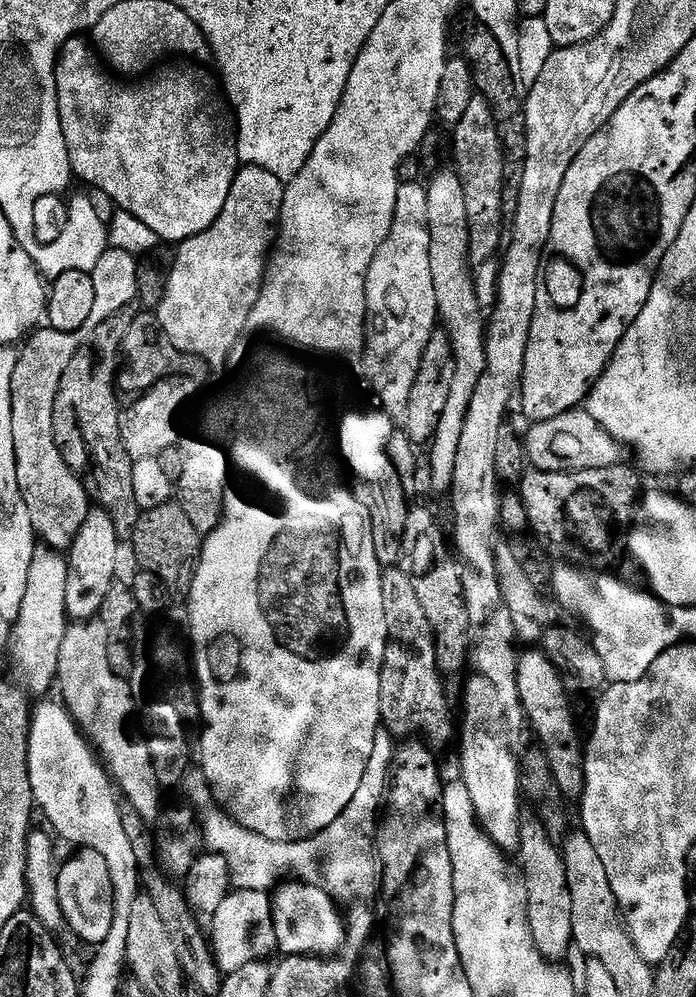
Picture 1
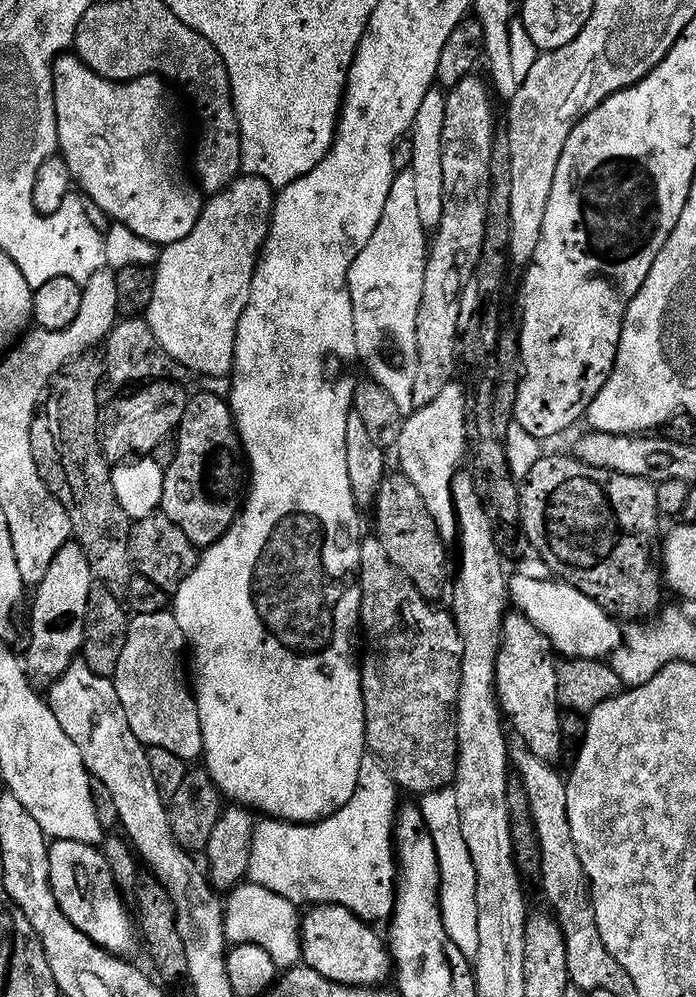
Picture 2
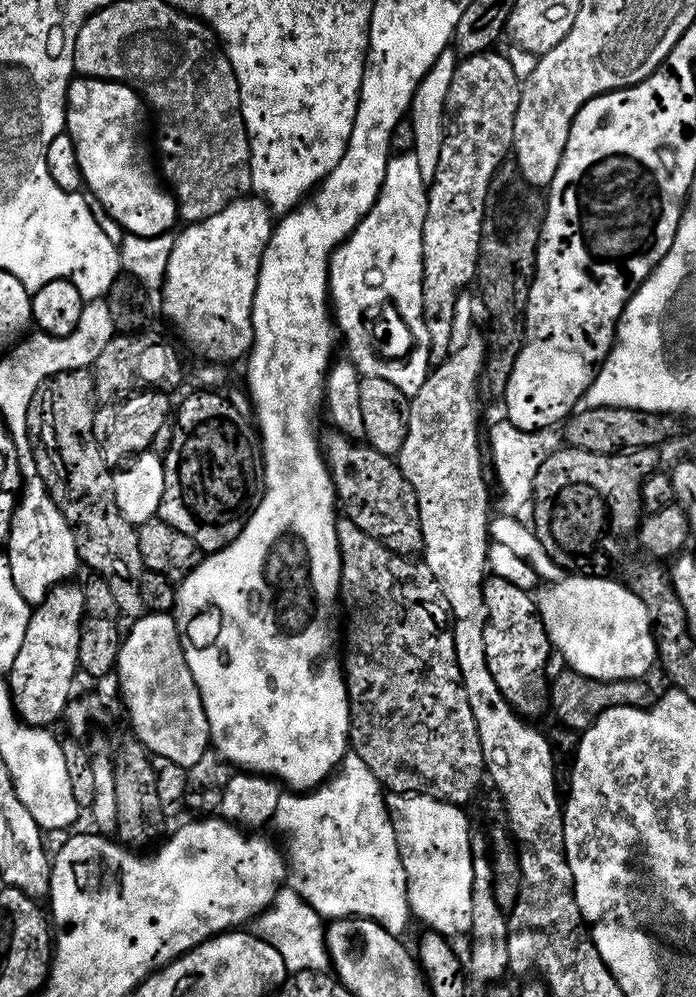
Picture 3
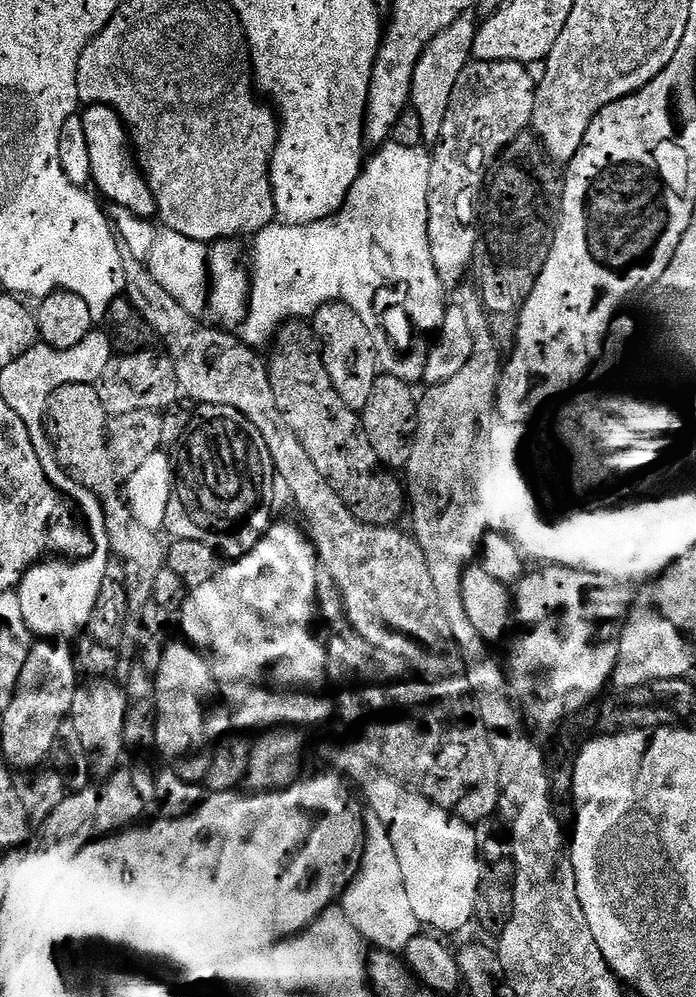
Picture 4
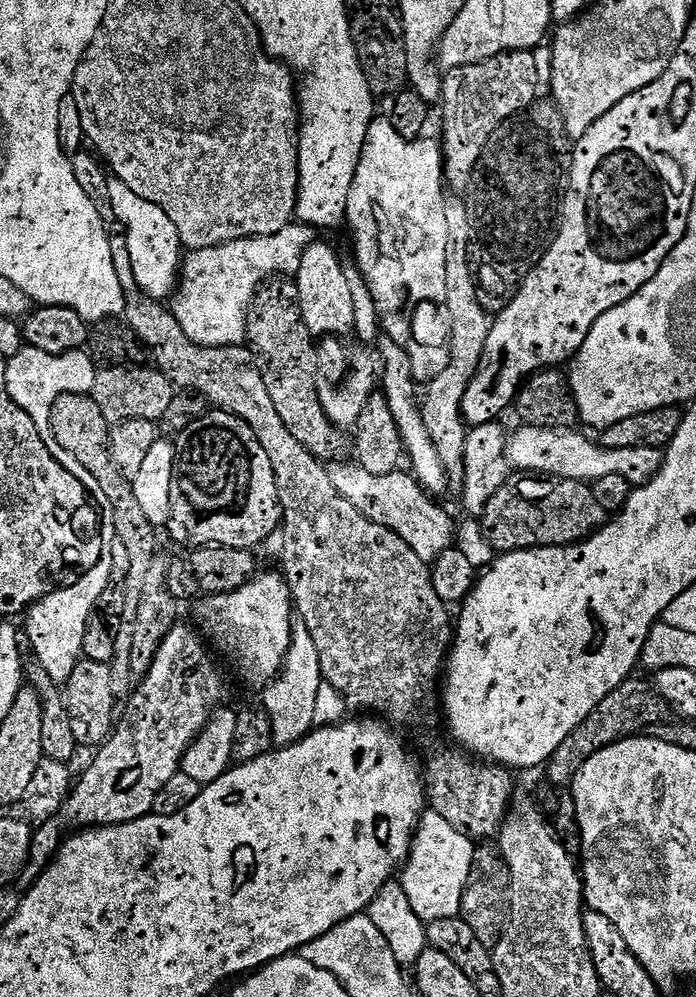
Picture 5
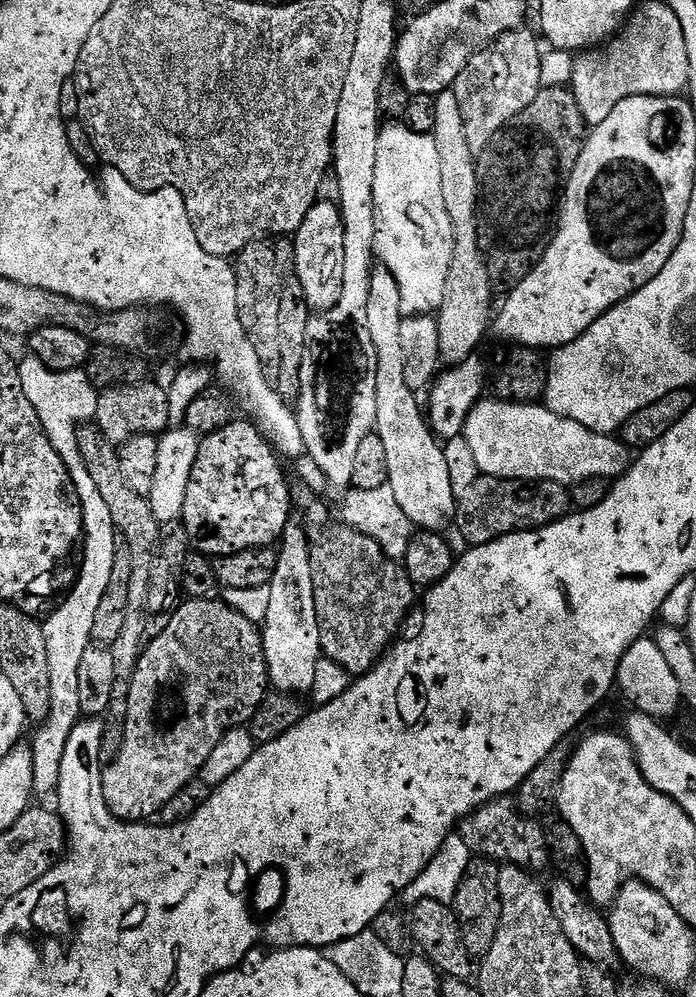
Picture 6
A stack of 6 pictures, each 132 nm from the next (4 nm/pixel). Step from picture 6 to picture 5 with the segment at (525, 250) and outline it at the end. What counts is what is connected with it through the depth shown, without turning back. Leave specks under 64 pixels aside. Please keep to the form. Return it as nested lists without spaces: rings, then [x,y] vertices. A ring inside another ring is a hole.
[[[551,98],[537,99],[524,111],[519,112],[516,116],[510,117],[504,125],[490,138],[490,142],[482,150],[482,158],[472,175],[470,193],[472,192],[472,209],[469,210],[468,216],[472,219],[472,241],[467,241],[466,247],[469,257],[474,265],[474,275],[477,285],[481,291],[480,305],[484,311],[489,314],[498,314],[507,306],[510,301],[516,297],[518,290],[526,282],[526,278],[532,273],[532,269],[542,262],[542,258],[550,250],[552,241],[556,239],[558,231],[558,221],[562,216],[562,205],[564,197],[568,191],[568,175],[572,172],[572,149],[574,141],[566,130],[566,122],[558,110],[555,100]]]

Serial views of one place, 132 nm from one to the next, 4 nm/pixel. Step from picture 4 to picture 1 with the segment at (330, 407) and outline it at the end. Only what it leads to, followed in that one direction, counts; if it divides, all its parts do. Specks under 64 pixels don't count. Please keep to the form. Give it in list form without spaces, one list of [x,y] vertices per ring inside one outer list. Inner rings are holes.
[[[409,507],[408,517],[404,523],[403,532],[400,535],[400,559],[398,567],[402,574],[414,586],[414,594],[418,594],[418,603],[422,605],[422,610],[432,627],[432,639],[436,641],[436,665],[445,677],[451,678],[465,671],[468,653],[470,651],[470,629],[468,626],[468,615],[464,605],[464,597],[460,590],[460,566],[454,559],[450,551],[449,541],[446,534],[436,525],[436,520],[432,517],[432,512],[428,508]]]

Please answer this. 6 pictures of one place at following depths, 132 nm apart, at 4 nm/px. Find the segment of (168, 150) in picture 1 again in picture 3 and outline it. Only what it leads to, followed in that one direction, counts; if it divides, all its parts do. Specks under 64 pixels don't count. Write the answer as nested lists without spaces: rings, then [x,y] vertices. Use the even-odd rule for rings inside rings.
[[[73,79],[68,87],[68,127],[66,132],[72,137],[77,150],[78,166],[86,188],[96,195],[96,200],[121,224],[127,235],[138,238],[158,238],[167,236],[180,220],[180,209],[176,197],[166,187],[161,173],[144,160],[148,152],[148,136],[144,131],[148,124],[144,121],[145,105],[135,87],[111,80]]]

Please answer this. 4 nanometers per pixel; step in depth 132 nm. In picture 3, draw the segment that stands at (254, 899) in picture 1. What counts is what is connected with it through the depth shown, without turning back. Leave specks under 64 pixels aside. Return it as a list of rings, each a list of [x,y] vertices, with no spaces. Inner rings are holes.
[[[281,890],[276,896],[276,901],[271,904],[261,916],[254,921],[254,934],[259,940],[264,940],[278,954],[282,954],[282,962],[286,962],[289,973],[322,972],[327,973],[330,968],[328,959],[328,934],[324,917],[318,915],[311,906],[300,897],[295,890]]]

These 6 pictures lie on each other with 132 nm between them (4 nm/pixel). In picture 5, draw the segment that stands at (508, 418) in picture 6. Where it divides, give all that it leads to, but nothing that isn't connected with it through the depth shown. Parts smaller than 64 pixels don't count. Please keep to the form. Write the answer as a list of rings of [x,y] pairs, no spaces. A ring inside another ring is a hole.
[[[520,426],[516,433],[512,432],[507,437],[508,463],[513,469],[524,474],[561,476],[585,482],[606,478],[606,474],[622,474],[626,482],[634,486],[643,486],[656,477],[664,461],[664,452],[659,448],[617,448],[592,440],[587,440],[580,430]]]

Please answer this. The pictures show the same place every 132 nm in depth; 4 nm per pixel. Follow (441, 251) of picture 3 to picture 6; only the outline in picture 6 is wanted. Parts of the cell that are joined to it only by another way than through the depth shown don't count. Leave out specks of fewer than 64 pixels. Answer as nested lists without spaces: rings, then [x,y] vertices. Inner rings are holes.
[[[528,31],[502,34],[493,44],[473,54],[462,74],[458,74],[454,91],[458,110],[462,110],[462,122],[466,122],[466,142],[470,142],[472,152],[483,152],[497,132],[519,112],[526,110],[540,93],[540,79],[544,76],[544,64],[540,61],[541,41],[535,31]]]

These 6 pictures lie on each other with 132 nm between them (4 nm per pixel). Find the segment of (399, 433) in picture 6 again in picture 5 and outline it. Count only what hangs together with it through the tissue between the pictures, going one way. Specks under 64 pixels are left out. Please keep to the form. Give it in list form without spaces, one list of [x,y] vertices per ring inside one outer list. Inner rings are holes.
[[[387,338],[381,340],[379,359],[382,361],[382,394],[386,402],[390,402],[390,410],[394,411],[394,420],[398,422],[407,463],[412,463],[411,475],[420,481],[425,492],[429,494],[444,492],[450,488],[450,481],[442,466],[442,458],[438,458],[438,450],[430,438],[430,430],[426,430],[426,422],[420,413],[421,401],[418,399],[418,392],[416,396],[418,385],[414,378],[414,369],[410,366],[408,348]]]

